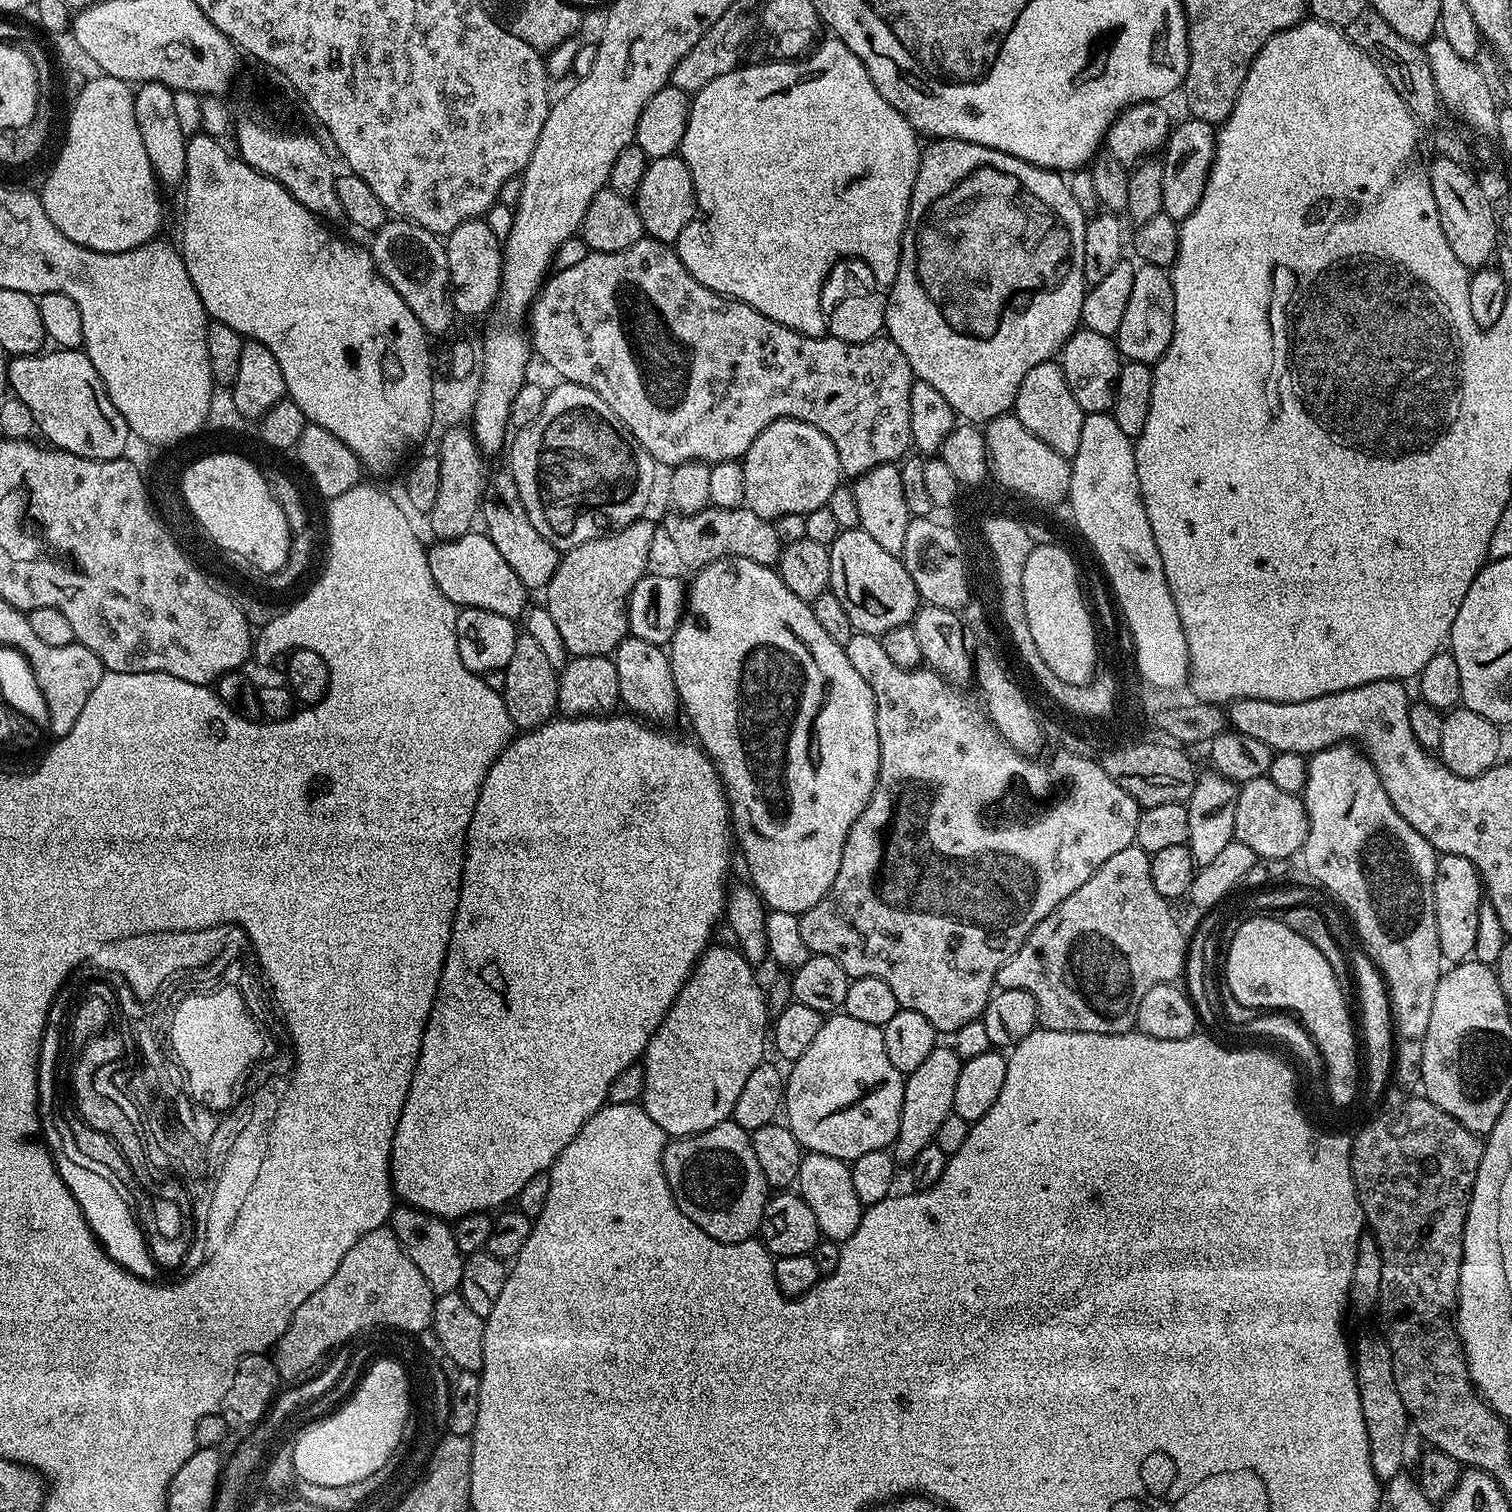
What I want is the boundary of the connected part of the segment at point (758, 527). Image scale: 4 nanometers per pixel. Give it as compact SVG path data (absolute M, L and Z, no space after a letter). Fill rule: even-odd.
M706 507L693 516L672 514L665 522L664 528L672 539L672 548L676 556L691 570L705 568L719 560L734 558L750 558L750 562L775 565L780 559L781 542L776 533L773 521L759 517L754 510L742 508Z

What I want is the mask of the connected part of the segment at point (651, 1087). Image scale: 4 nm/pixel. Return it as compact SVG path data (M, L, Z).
M709 946L705 948L704 953L700 955L699 962L692 967L692 973L690 973L687 982L682 986L678 998L674 998L666 1018L658 1026L656 1033L650 1038L650 1042L646 1046L642 1057L644 1065L642 1107L646 1110L646 1114L650 1114L650 1118L654 1118L654 1122L658 1122L658 1126L662 1126L662 1130L669 1137L693 1136L699 1132L710 1130L722 1123L723 1120L729 1119L734 1110L734 1102L738 1102L738 1094L742 1094L742 1085L745 1084L746 1078L750 1078L754 1066L758 1066L765 1059L764 1044L766 1048L766 1041L770 1036L770 1009L765 989L762 987L762 984L760 988L760 984L756 981L756 976L752 972L755 972L753 965L749 964L748 959L741 956L735 947L715 948L715 946Z

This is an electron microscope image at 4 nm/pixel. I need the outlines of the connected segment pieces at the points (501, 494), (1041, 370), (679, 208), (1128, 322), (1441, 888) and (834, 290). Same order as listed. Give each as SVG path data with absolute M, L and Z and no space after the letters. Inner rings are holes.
M504 470L493 480L491 477L482 501L482 524L483 520L483 531L490 538L490 542L494 542L498 554L506 558L510 570L518 574L518 582L522 582L529 590L547 589L562 552L549 540L542 538L538 530L534 530L534 522L530 522L530 514L526 514L526 506L522 506L518 486L514 482L511 471Z
M1055 359L1042 362L1022 378L1022 386L1018 386L1014 415L1046 446L1058 450L1058 454L1069 458L1078 450L1078 438L1082 438L1082 422L1085 413L1074 402L1074 394L1070 394L1070 386L1066 386L1066 374L1060 369Z
M677 154L666 158L658 158L657 160L649 160L646 174L642 174L642 186L638 186L636 191L634 203L638 214L642 218L645 233L653 240L661 240L664 244L675 245L678 234L682 234L682 230L686 230L686 226L690 226L690 222L697 219L698 216L694 182L684 157Z
M1141 263L1134 274L1134 287L1130 289L1130 302L1122 314L1122 326L1115 334L1116 348L1125 361L1155 365L1166 354L1174 334L1174 290L1172 277L1167 271L1153 264Z
M1458 854L1441 855L1436 862L1432 893L1441 957L1449 965L1459 964L1472 956L1474 938L1478 938L1478 914L1482 903L1482 881L1470 858L1462 858Z
M855 258L838 261L830 270L820 295L822 314L828 323L827 335L838 338L842 342L861 344L867 340L877 339L885 331L884 306L885 289L874 278L870 266Z

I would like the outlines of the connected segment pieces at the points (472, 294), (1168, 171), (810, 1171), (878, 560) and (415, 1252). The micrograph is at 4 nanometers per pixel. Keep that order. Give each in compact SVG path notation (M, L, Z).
M484 218L467 220L446 236L446 258L449 259L451 280L450 301L462 317L480 316L493 311L496 295L500 292L500 275L504 265L502 240Z
M1184 118L1177 123L1162 149L1162 211L1171 220L1182 222L1198 206L1216 153L1217 129L1211 124Z
M805 1151L800 1157L798 1194L806 1206L814 1210L814 1218L818 1218L823 1239L843 1242L850 1238L850 1234L854 1234L854 1230L858 1230L862 1205L854 1191L851 1167L845 1161L830 1158L830 1154Z
M845 528L834 538L830 554L830 590L842 602L853 629L881 637L903 624L911 624L922 607L914 578L906 570L903 559L886 554L870 534L861 528Z
M396 1206L392 1210L390 1227L406 1254L410 1254L410 1262L418 1266L422 1278L426 1278L436 1296L444 1296L459 1289L466 1256L460 1252L455 1242L453 1225L449 1221L442 1220L439 1216L431 1216L429 1212L417 1208Z

